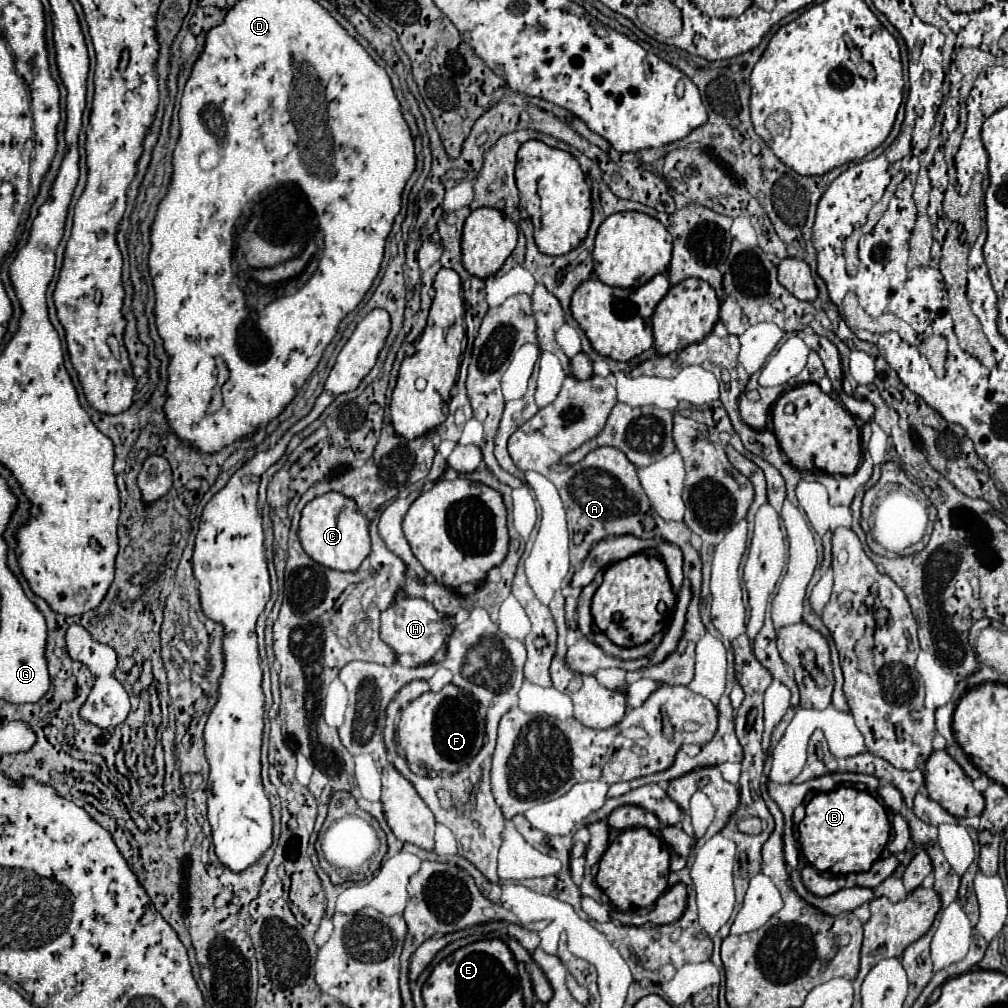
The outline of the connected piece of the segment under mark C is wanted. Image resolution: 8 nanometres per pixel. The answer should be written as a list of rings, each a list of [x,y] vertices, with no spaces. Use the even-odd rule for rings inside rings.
[[[327,492],[323,496],[313,498],[301,512],[299,520],[299,540],[303,550],[319,564],[341,570],[341,572],[355,572],[359,564],[371,552],[369,540],[369,520],[357,510],[357,504],[339,492]]]

